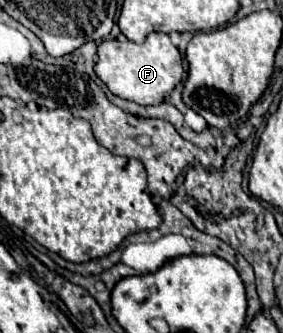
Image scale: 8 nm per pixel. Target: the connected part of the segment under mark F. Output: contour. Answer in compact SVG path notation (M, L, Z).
M149 33L145 43L133 43L129 39L103 41L97 47L99 61L95 65L97 77L107 85L107 89L127 101L139 105L159 105L181 81L183 81L183 63L179 49L171 43L167 33Z

